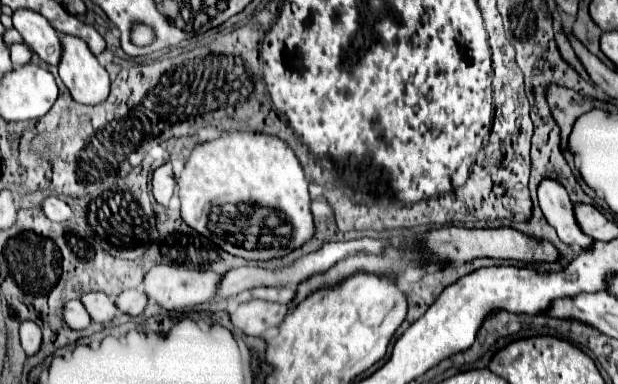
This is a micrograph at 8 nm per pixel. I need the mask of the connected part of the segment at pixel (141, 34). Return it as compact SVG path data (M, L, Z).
M134 26L131 40L137 46L147 46L152 42L152 34L150 34L150 30L146 30L144 26Z

